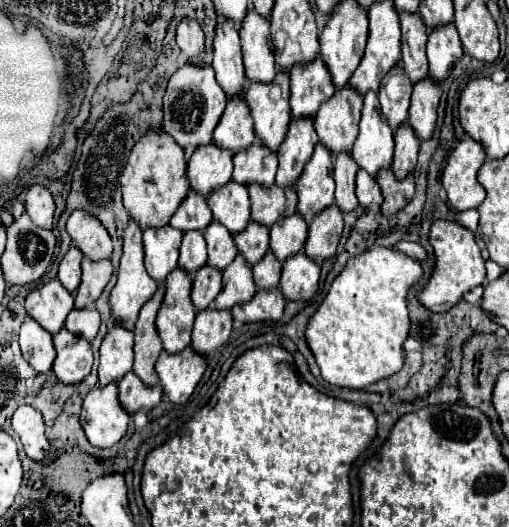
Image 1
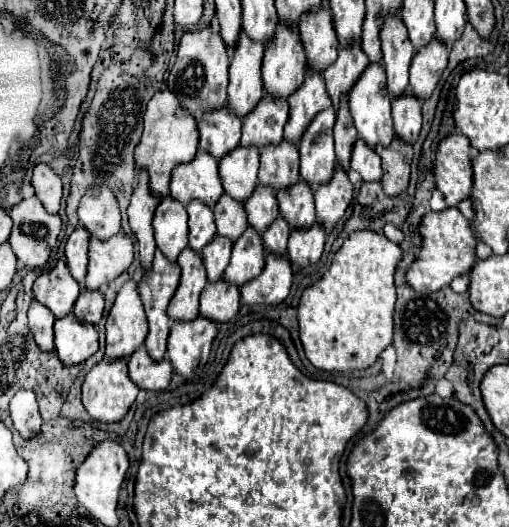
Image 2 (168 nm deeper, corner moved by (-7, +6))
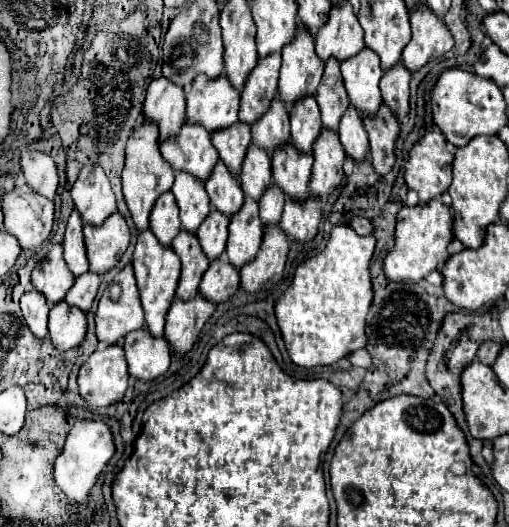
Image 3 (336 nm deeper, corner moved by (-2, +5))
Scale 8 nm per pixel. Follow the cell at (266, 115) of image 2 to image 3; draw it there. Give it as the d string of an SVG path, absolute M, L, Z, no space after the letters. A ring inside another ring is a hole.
M270 54L266 60L258 60L258 68L250 72L246 88L242 88L238 120L244 124L254 124L270 106L270 100L278 92L278 70L280 54Z

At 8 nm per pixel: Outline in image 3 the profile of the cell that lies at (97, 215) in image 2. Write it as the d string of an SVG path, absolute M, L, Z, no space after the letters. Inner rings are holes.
M86 164L82 166L78 180L70 188L72 200L82 214L84 224L98 226L106 220L112 212L116 212L114 192L110 188L108 176L104 174L102 166Z

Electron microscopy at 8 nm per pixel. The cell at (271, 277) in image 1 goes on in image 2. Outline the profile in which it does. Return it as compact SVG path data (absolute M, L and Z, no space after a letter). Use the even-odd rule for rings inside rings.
M277 217L275 223L263 233L263 245L273 255L285 255L287 251L287 239L289 239L289 225L283 217Z

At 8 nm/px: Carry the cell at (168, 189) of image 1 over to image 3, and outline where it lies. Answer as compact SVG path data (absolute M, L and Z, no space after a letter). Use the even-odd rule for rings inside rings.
M164 76L154 78L144 100L144 116L154 120L160 128L160 142L170 134L178 134L186 120L186 94Z

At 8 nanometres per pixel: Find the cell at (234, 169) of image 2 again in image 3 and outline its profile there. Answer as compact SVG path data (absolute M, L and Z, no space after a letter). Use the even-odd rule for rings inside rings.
M234 124L234 128L226 128L226 132L214 132L212 144L220 154L220 160L228 166L228 170L238 176L242 168L242 160L246 156L246 148L250 144L250 126Z

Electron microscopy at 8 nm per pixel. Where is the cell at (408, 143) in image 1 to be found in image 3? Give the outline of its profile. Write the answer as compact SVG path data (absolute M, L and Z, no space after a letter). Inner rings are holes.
M398 62L396 68L390 68L390 72L382 74L380 80L380 92L382 92L382 100L384 104L388 104L388 108L396 114L398 120L402 120L408 110L410 110L410 92L408 92L408 82L410 82L410 72L408 68Z

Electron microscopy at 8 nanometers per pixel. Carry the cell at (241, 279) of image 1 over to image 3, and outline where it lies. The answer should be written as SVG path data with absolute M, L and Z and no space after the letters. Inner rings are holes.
M248 196L244 198L242 212L230 220L228 226L228 246L226 246L226 256L234 268L242 268L242 264L248 264L260 244L262 244L262 234L264 234L264 224L258 216L258 202L250 200Z

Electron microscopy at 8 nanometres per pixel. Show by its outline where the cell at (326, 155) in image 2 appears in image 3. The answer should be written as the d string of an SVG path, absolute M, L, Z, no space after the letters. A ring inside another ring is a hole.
M306 96L302 100L296 100L290 108L290 134L292 142L302 152L312 152L312 144L318 138L322 128L318 102L314 96Z

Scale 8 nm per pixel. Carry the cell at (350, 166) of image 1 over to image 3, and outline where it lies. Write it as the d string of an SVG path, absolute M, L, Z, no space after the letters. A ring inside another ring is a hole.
M330 58L330 62L326 62L324 74L322 74L322 84L318 86L318 92L316 92L316 102L320 106L324 126L330 130L338 130L340 118L346 112L346 108L350 106L350 102L348 102L344 84L342 84L340 62L334 58Z

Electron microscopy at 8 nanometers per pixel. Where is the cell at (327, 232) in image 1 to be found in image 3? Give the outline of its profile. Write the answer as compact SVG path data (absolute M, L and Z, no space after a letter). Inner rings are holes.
M322 128L322 136L314 142L314 166L310 178L310 192L314 196L328 196L334 188L340 186L344 172L344 148L336 132Z

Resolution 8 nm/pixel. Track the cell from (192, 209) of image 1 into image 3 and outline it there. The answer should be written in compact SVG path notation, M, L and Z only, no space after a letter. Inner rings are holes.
M188 120L182 124L178 134L168 136L160 144L160 152L170 162L170 166L174 170L184 170L184 172L188 172L200 180L206 180L210 176L214 164L218 162L218 152L214 152L214 146L210 144L210 134L206 132L206 128L198 128L198 124L190 124Z

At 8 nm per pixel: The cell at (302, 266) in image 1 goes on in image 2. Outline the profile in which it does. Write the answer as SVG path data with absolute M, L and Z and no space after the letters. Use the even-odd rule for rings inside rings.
M315 223L307 231L291 231L287 243L287 259L297 267L303 269L311 263L319 263L325 245L325 229Z

